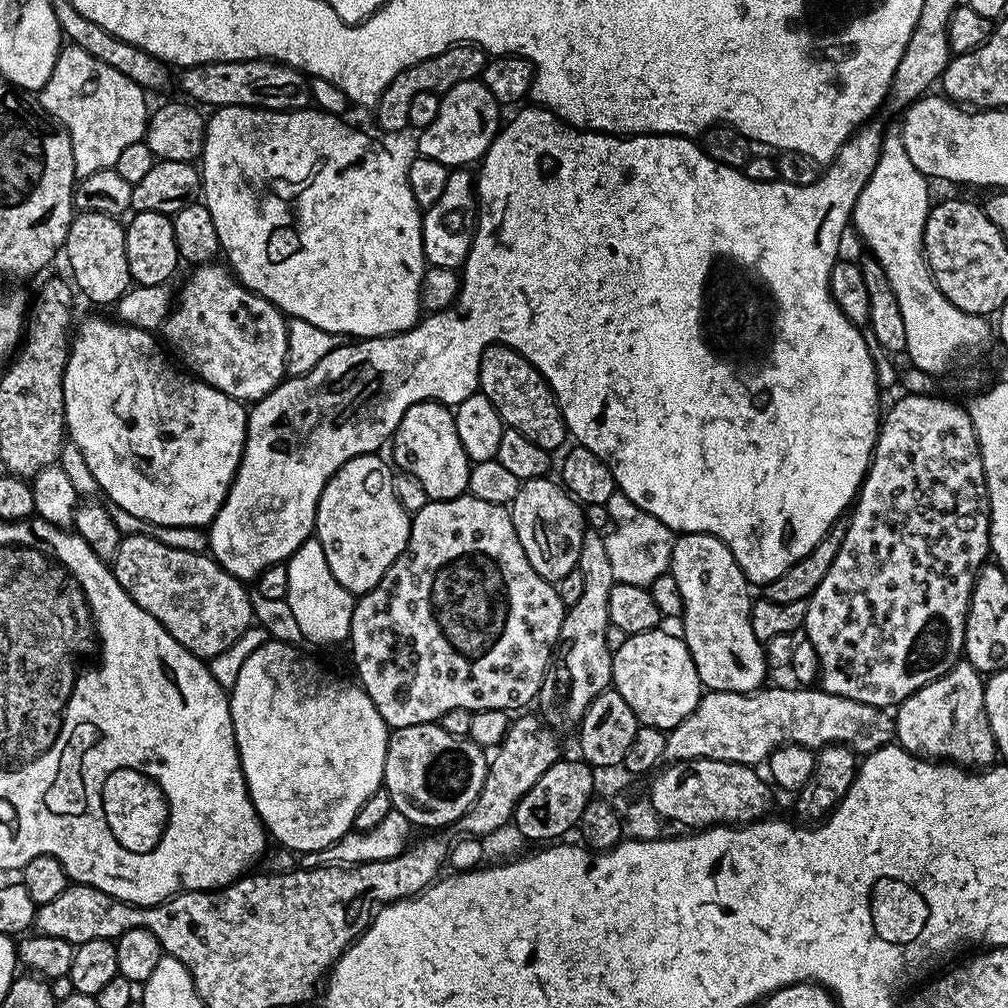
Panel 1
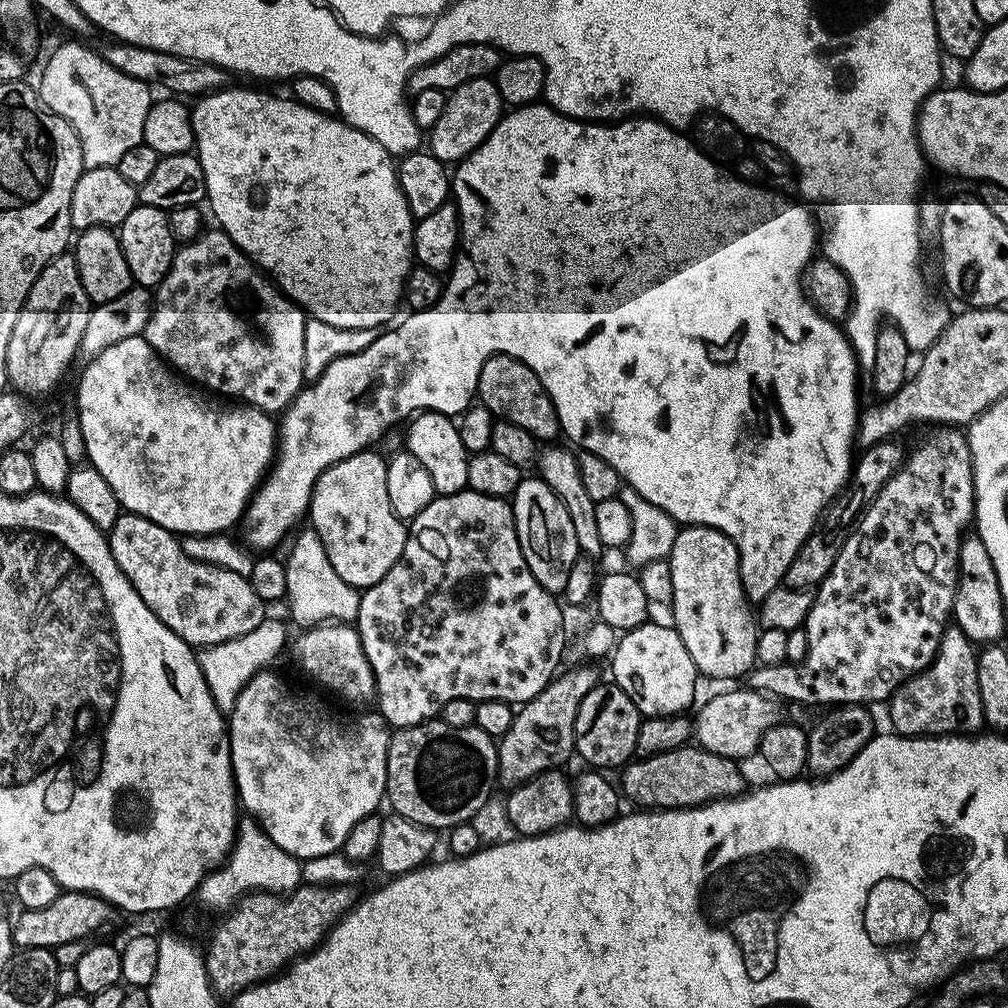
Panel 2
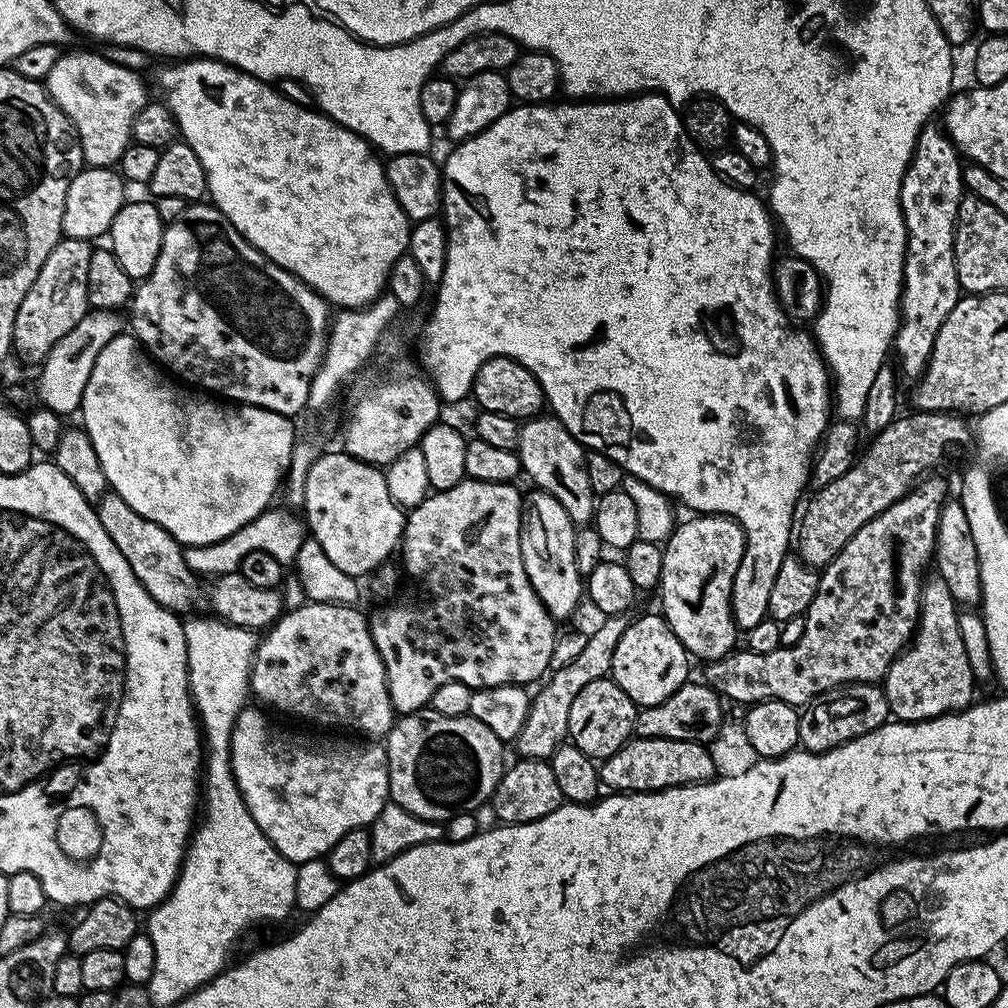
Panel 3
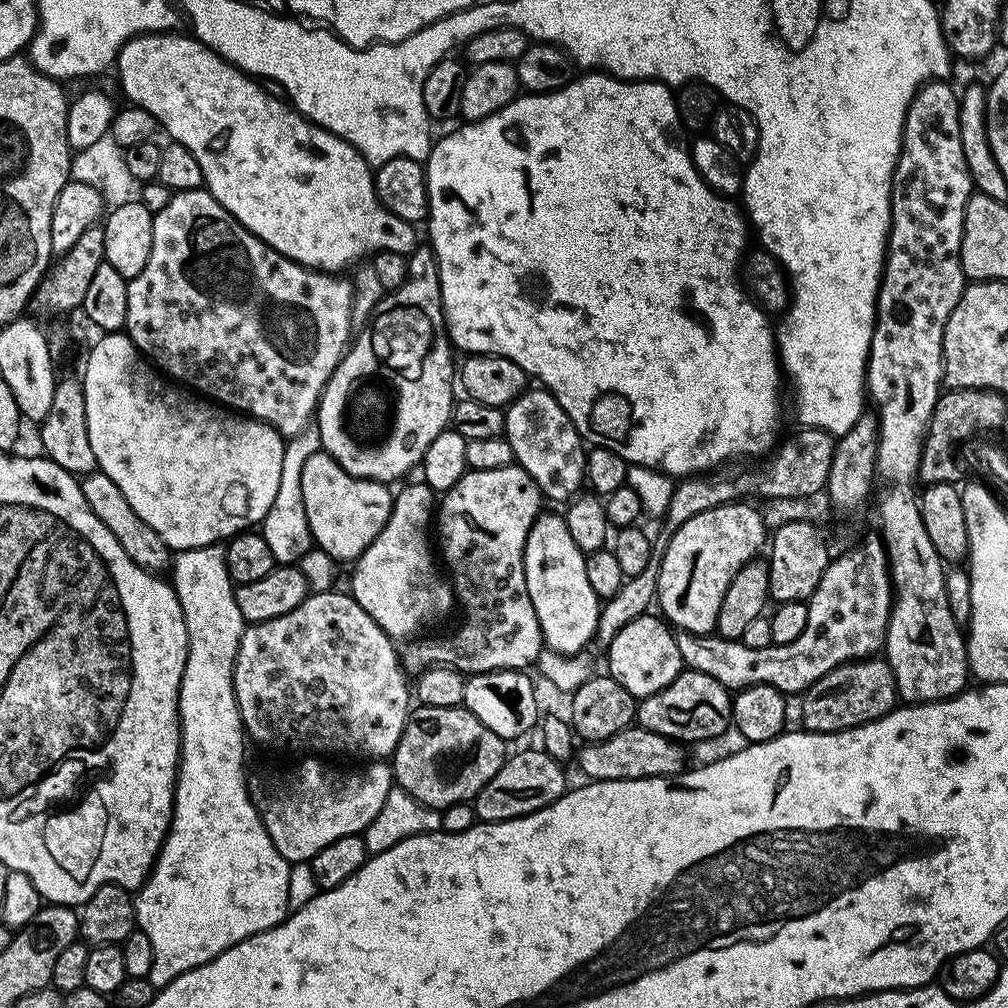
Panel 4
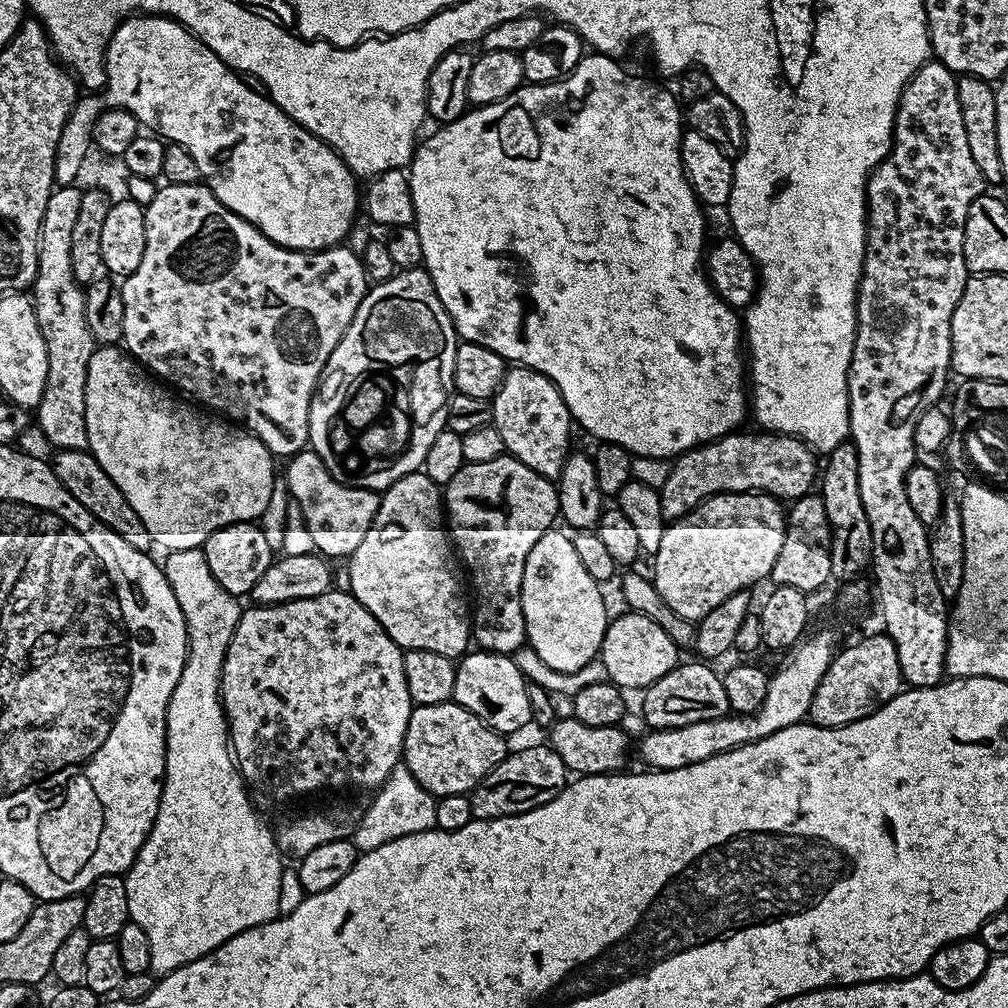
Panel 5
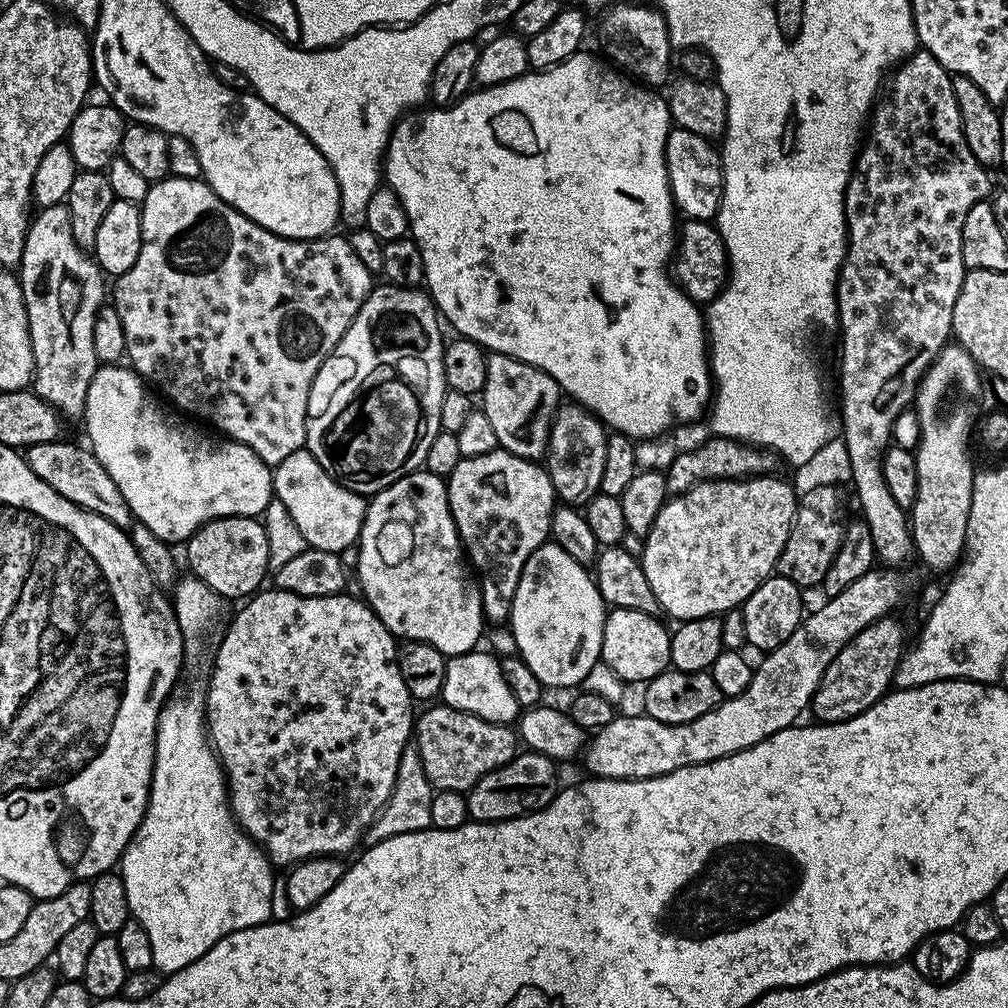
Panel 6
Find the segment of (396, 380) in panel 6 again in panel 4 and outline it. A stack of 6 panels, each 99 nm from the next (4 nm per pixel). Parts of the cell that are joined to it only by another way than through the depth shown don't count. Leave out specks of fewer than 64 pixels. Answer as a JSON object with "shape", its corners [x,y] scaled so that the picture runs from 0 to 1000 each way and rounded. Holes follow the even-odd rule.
{"shape":[[[417,244],[405,254],[405,275],[390,290],[382,290],[364,317],[363,327],[352,330],[341,354],[327,371],[313,402],[312,422],[318,429],[318,445],[343,466],[360,476],[390,478],[420,457],[423,446],[448,415],[450,342],[440,323],[437,303],[437,269],[428,245]]]}

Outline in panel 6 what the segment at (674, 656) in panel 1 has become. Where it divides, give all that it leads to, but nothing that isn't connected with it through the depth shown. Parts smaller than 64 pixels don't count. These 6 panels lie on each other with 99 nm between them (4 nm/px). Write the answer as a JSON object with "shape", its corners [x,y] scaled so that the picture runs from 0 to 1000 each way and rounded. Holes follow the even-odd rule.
{"shape":[[[606,604],[599,612],[595,646],[597,658],[605,661],[605,665],[609,665],[609,669],[613,669],[615,675],[632,681],[648,675],[653,669],[664,666],[667,658],[665,653],[667,632],[664,624],[659,624],[655,617],[652,612],[637,609],[633,605]]]}

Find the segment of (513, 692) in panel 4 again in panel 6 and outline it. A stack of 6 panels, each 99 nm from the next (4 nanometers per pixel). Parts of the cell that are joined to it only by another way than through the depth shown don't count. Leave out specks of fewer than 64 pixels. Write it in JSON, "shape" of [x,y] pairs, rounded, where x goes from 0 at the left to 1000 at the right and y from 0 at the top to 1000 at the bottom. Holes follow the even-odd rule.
{"shape":[[[471,645],[450,651],[444,655],[442,673],[438,677],[437,690],[439,697],[455,706],[465,706],[482,716],[511,719],[518,705],[514,692],[502,679],[496,655],[487,646]]]}

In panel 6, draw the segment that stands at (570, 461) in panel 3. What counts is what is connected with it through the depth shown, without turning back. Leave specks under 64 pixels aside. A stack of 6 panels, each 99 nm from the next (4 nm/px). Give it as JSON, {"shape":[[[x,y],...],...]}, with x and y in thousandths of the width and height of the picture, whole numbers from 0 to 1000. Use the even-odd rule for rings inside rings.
{"shape":[[[489,349],[484,353],[479,397],[478,408],[490,422],[492,439],[499,447],[530,457],[535,457],[543,449],[548,414],[558,397],[556,384],[546,371],[509,353]]]}

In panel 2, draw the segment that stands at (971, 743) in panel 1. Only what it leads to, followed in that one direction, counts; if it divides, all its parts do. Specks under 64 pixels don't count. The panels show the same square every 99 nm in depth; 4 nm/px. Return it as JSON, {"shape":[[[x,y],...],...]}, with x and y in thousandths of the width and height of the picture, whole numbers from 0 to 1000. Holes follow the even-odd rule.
{"shape":[[[947,621],[937,624],[922,663],[905,671],[880,695],[884,725],[891,730],[947,730],[968,728],[977,721],[974,688],[970,688],[970,647]]]}

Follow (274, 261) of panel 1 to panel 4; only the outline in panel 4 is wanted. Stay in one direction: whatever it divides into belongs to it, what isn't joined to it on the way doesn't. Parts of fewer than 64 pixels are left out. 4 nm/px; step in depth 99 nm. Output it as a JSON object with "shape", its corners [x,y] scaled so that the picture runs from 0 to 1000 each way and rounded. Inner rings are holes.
{"shape":[[[178,31],[145,32],[141,36],[134,36],[132,40],[127,40],[119,47],[119,54],[115,58],[113,67],[114,70],[119,70],[119,87],[131,98],[128,100],[132,104],[146,109],[155,118],[156,124],[162,130],[164,127],[171,134],[168,136],[174,142],[185,145],[185,149],[188,149],[188,153],[192,153],[192,157],[196,157],[196,165],[200,165],[202,187],[205,190],[237,222],[244,224],[244,228],[248,228],[248,232],[252,232],[262,242],[276,248],[276,252],[280,252],[305,266],[316,266],[319,270],[337,272],[342,269],[340,266],[346,265],[345,267],[348,267],[350,264],[356,263],[362,256],[368,255],[379,248],[391,248],[392,250],[405,252],[414,245],[414,227],[407,220],[395,216],[395,212],[387,212],[387,208],[383,208],[383,204],[379,204],[379,200],[373,191],[370,164],[363,162],[359,157],[359,153],[355,149],[351,149],[351,145],[347,145],[347,141],[327,133],[327,129],[323,129],[319,125],[310,123],[306,120],[305,115],[301,115],[301,113],[294,110],[289,102],[283,101],[279,96],[266,93],[246,72],[239,71],[238,68],[232,66],[226,61],[221,60],[217,54],[212,50],[208,50],[193,36],[180,34]]]}

